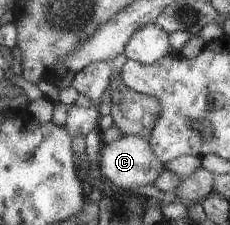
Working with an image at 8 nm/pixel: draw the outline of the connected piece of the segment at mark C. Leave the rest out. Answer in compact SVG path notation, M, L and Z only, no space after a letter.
M134 135L101 144L99 154L100 175L121 189L151 185L163 171L147 141Z

